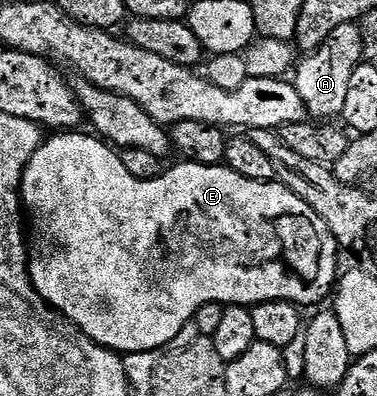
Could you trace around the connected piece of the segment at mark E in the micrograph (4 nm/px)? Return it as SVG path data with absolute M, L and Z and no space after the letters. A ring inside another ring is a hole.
M66 130L61 134L51 135L54 136L51 140L50 137L43 139L42 145L36 150L36 154L32 154L28 166L22 171L20 199L29 223L31 220L38 231L28 240L30 280L34 288L59 314L67 316L101 348L110 348L119 354L158 352L170 346L165 344L175 343L180 330L184 330L184 326L191 323L194 315L206 304L253 306L269 300L287 300L289 304L307 306L306 304L318 304L326 295L331 295L340 276L339 246L334 235L328 230L324 218L320 218L320 214L316 214L316 210L312 210L308 202L296 198L296 194L292 194L292 190L288 190L283 184L269 180L256 182L225 166L204 166L193 162L182 162L186 164L178 164L175 168L167 167L154 180L138 180L124 168L121 155L111 145L97 135L89 135L85 136L82 130Z

